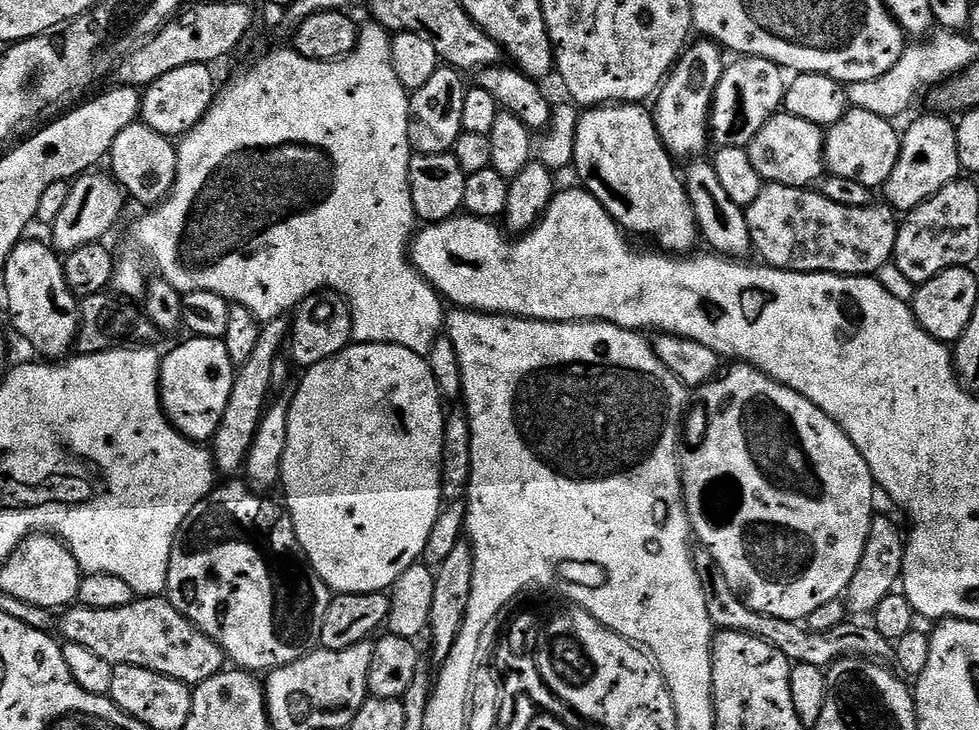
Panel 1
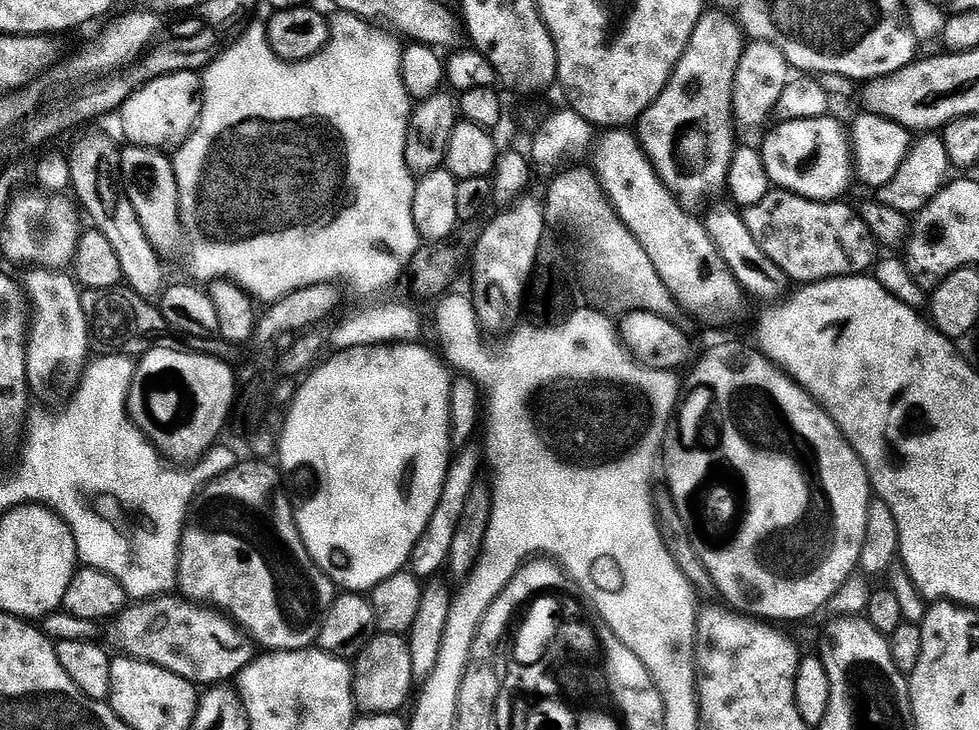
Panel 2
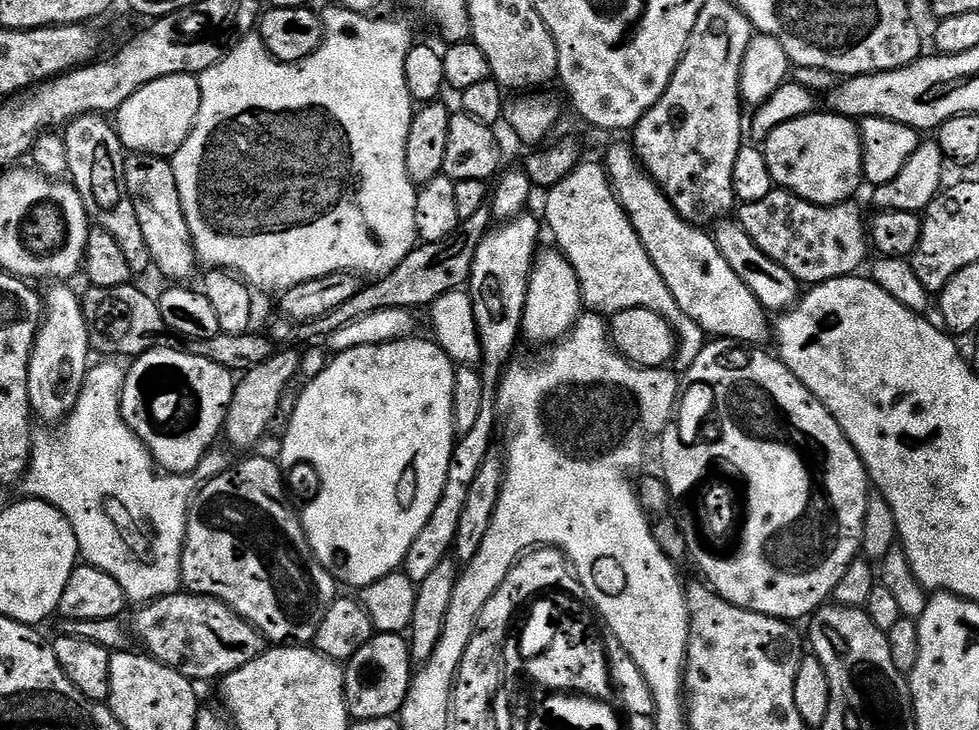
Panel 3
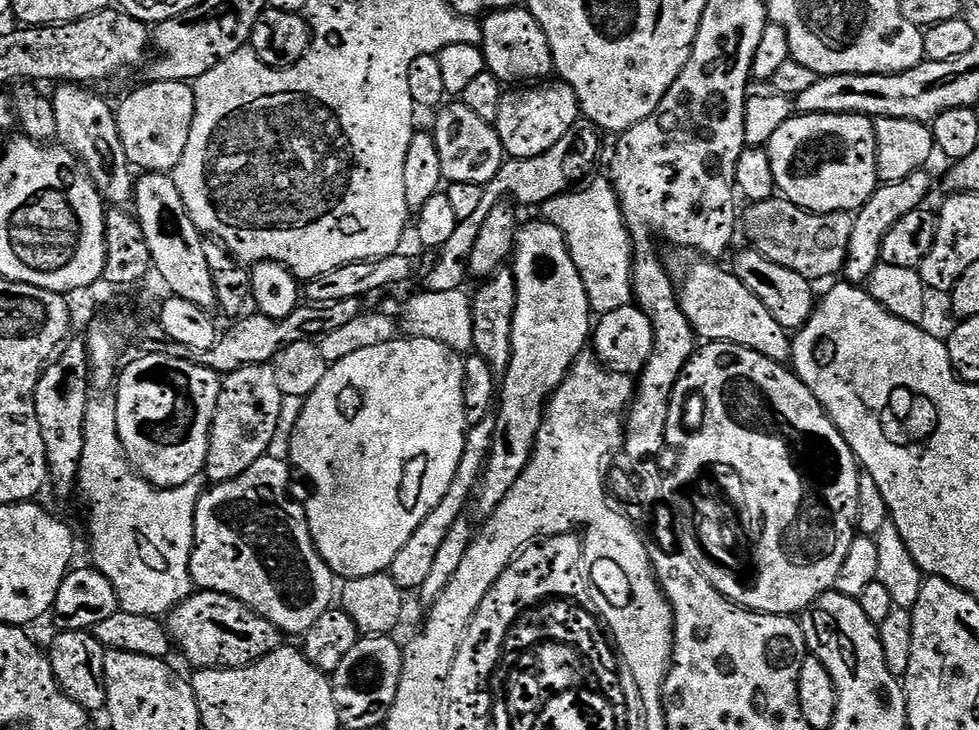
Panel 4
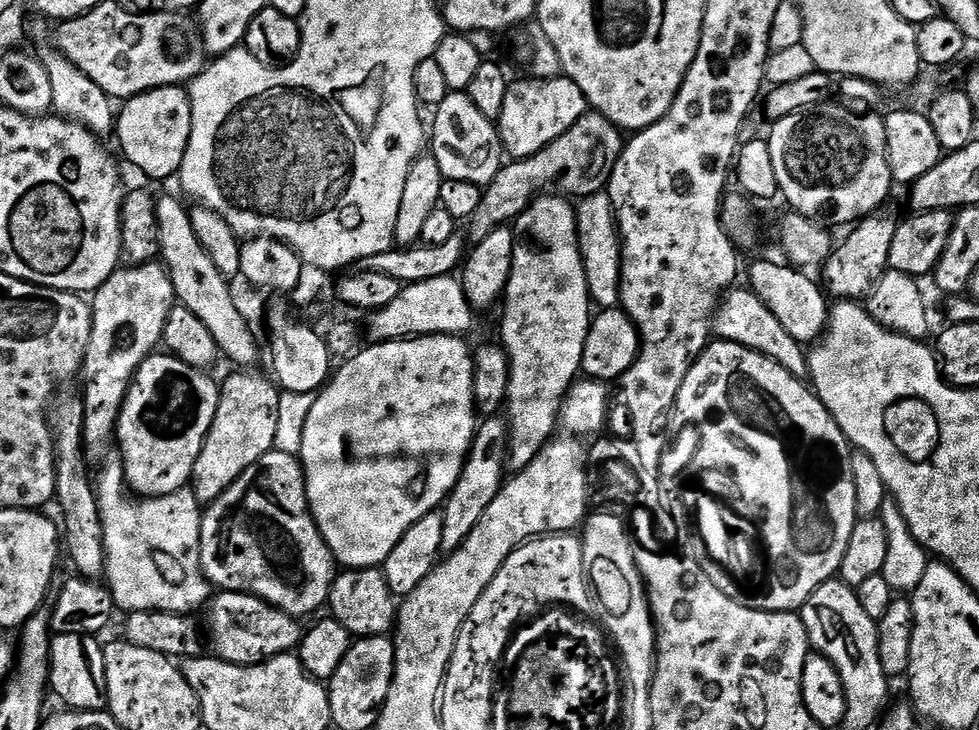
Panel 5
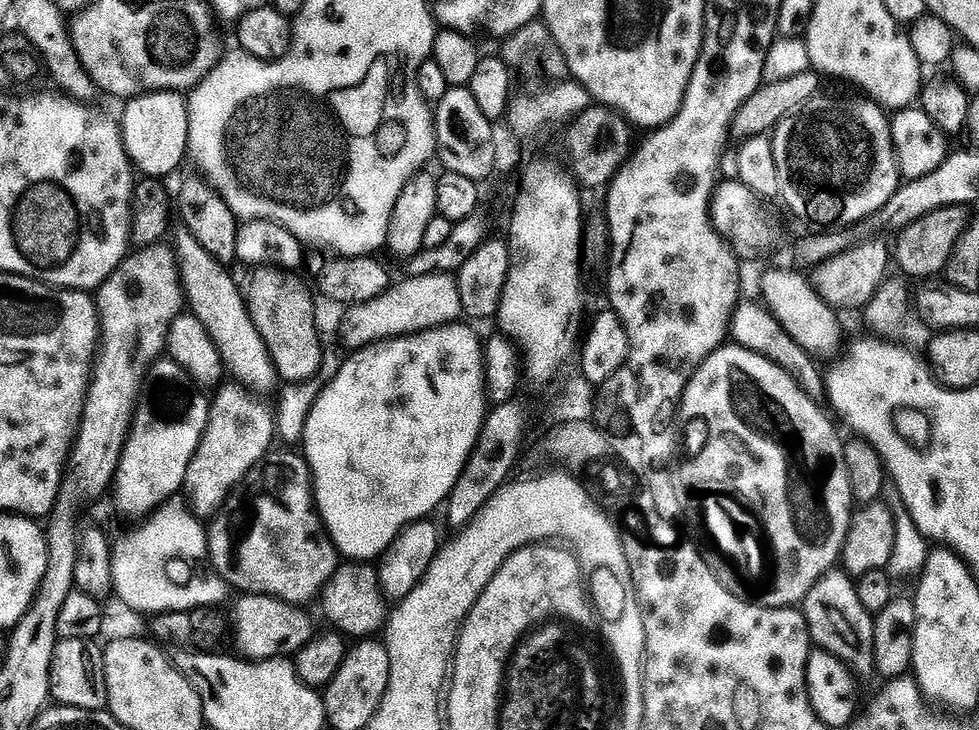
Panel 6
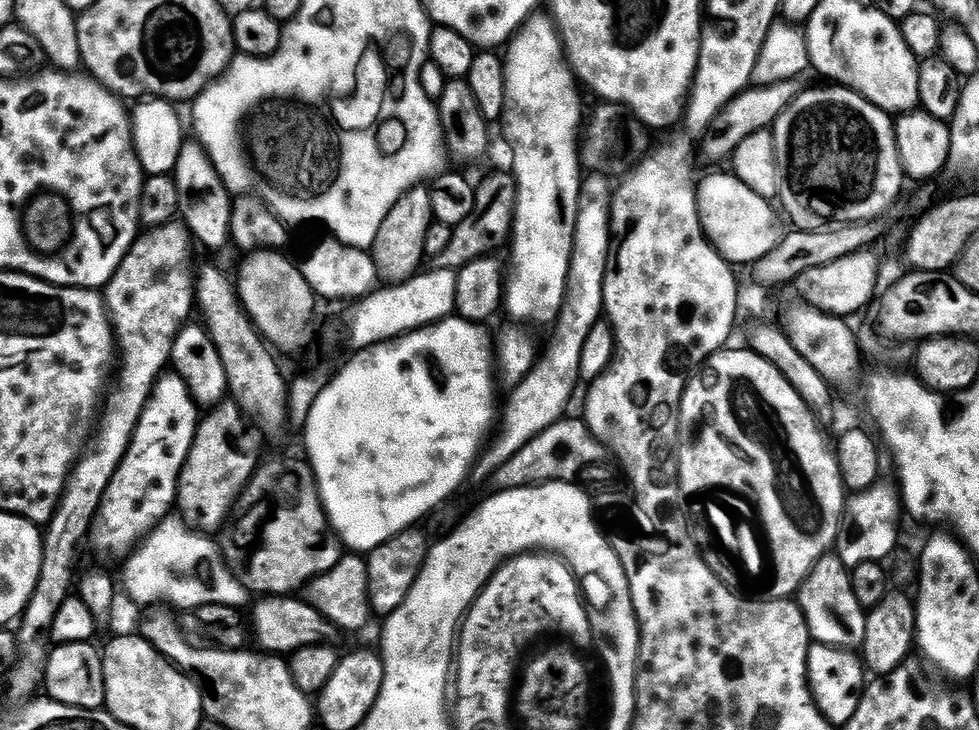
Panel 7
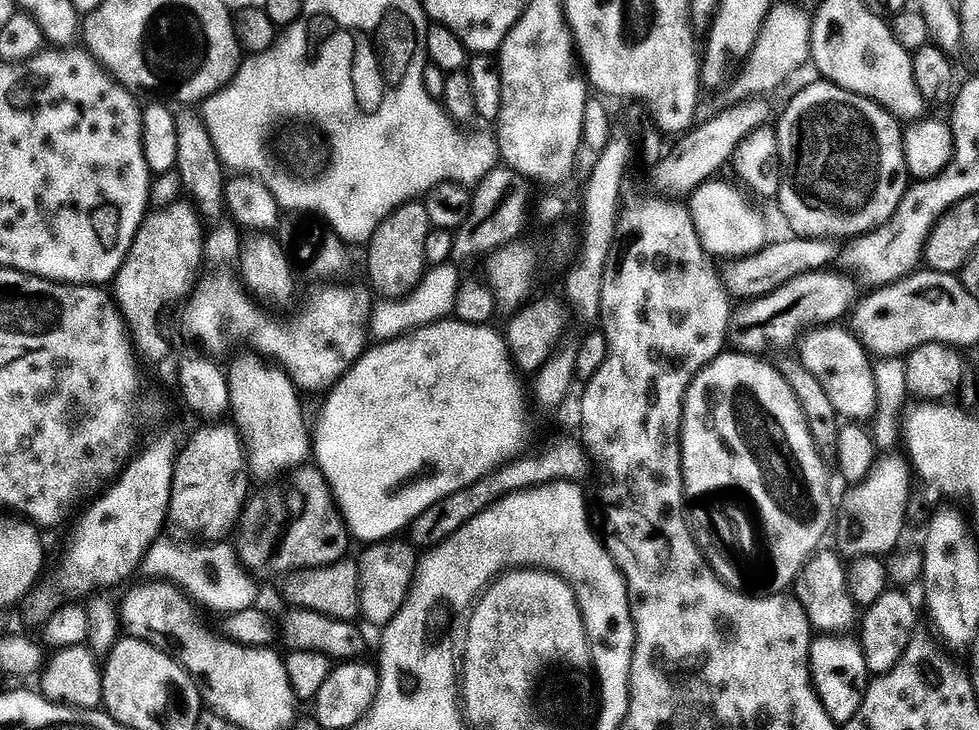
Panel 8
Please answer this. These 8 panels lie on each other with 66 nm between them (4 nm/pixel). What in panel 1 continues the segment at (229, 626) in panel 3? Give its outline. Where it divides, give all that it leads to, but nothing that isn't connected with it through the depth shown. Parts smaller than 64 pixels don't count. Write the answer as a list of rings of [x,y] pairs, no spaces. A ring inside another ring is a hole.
[[[163,595],[137,598],[114,610],[76,606],[62,620],[62,630],[74,644],[92,648],[98,658],[117,664],[133,664],[151,672],[161,672],[183,684],[195,686],[221,671],[226,655],[204,632],[188,620]]]

